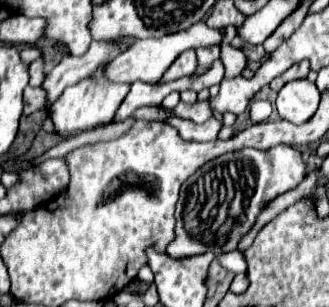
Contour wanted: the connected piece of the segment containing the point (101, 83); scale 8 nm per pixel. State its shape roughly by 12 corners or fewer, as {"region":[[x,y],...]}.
{"region":[[101,69],[49,107],[55,135],[111,123],[129,85]]}

